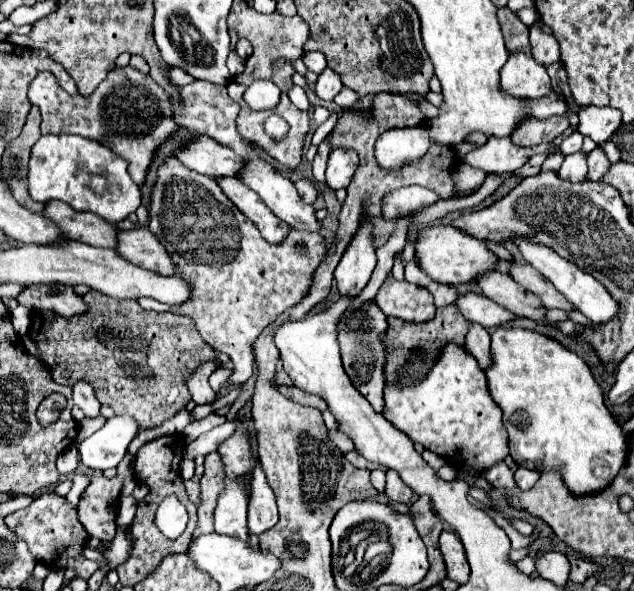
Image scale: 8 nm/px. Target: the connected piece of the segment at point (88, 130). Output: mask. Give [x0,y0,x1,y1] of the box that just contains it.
[29,66,179,188]

